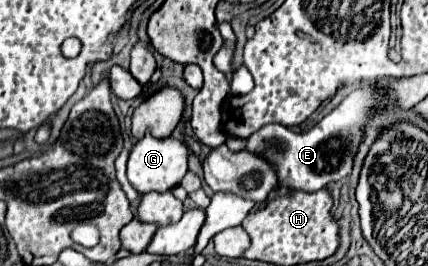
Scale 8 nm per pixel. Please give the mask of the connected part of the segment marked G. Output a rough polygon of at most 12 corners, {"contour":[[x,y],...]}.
{"contour":[[144,137],[130,151],[140,195],[172,191],[188,171],[178,139]]}

